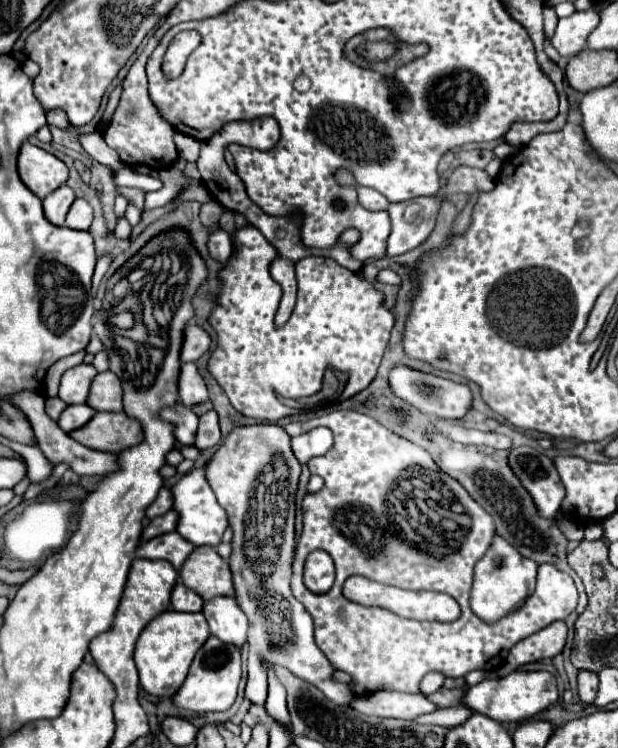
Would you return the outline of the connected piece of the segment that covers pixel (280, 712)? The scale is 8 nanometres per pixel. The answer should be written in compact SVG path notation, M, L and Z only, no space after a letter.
M268 669L268 699L266 699L266 711L268 711L270 719L274 719L276 723L280 723L282 727L286 727L288 731L292 731L292 723L290 723L288 709L286 709L286 693L284 693L284 687L280 685L274 669Z

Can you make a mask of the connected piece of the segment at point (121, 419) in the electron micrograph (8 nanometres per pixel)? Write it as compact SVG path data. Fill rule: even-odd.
M124 411L96 413L88 425L72 431L70 437L90 449L120 453L142 441L142 425Z

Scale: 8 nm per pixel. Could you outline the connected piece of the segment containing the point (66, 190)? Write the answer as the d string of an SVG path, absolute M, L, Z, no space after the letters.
M62 185L58 187L52 195L48 195L42 203L44 203L44 215L46 219L52 223L52 225L58 225L58 227L64 227L64 219L66 219L66 213L72 205L72 201L76 199L74 191L68 187L68 185Z

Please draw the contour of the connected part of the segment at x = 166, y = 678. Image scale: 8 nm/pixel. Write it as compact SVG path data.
M168 609L154 621L150 621L148 627L140 633L134 651L142 689L156 697L172 697L182 687L192 659L196 651L204 645L208 635L208 623L202 613L178 613Z

